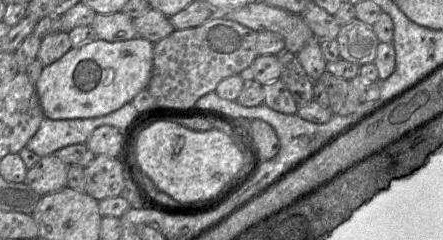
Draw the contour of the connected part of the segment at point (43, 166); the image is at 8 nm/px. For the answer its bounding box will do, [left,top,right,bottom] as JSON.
[24,154,68,196]

